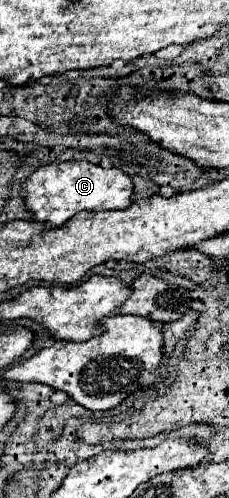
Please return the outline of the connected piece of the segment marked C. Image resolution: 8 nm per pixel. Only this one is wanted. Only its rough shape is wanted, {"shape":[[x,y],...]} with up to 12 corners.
{"shape":[[51,162],[21,186],[49,230],[77,212],[131,206],[119,168]]}

